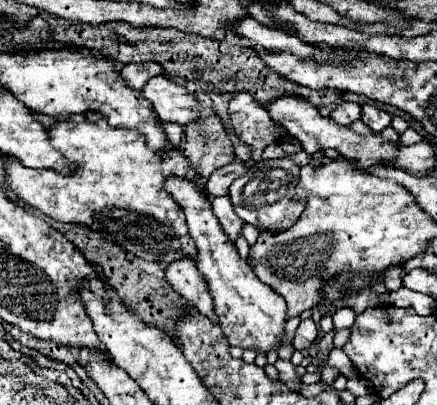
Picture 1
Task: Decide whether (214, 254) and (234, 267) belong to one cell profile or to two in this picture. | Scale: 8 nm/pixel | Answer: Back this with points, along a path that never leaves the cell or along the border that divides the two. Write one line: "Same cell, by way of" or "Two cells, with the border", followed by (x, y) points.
Same cell, by way of (225, 259)

